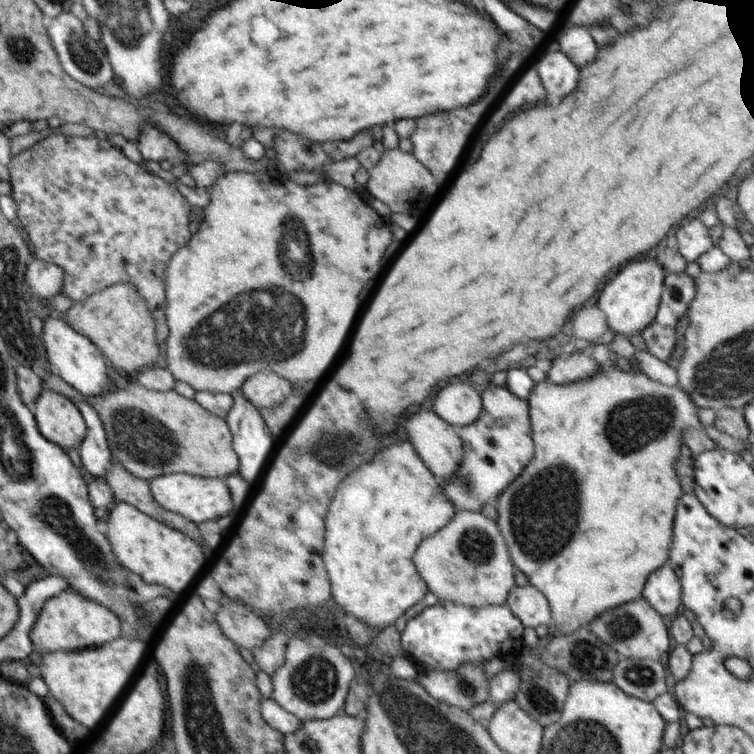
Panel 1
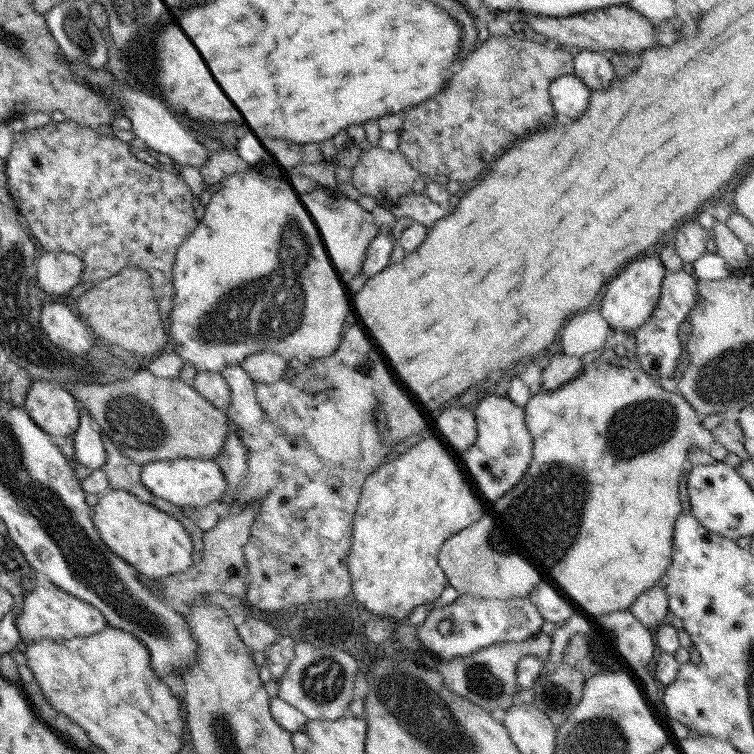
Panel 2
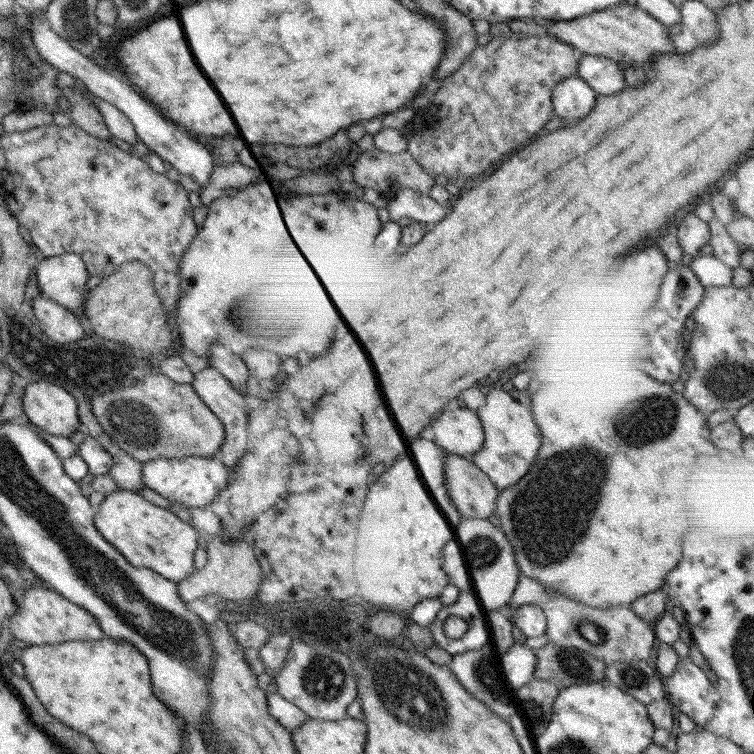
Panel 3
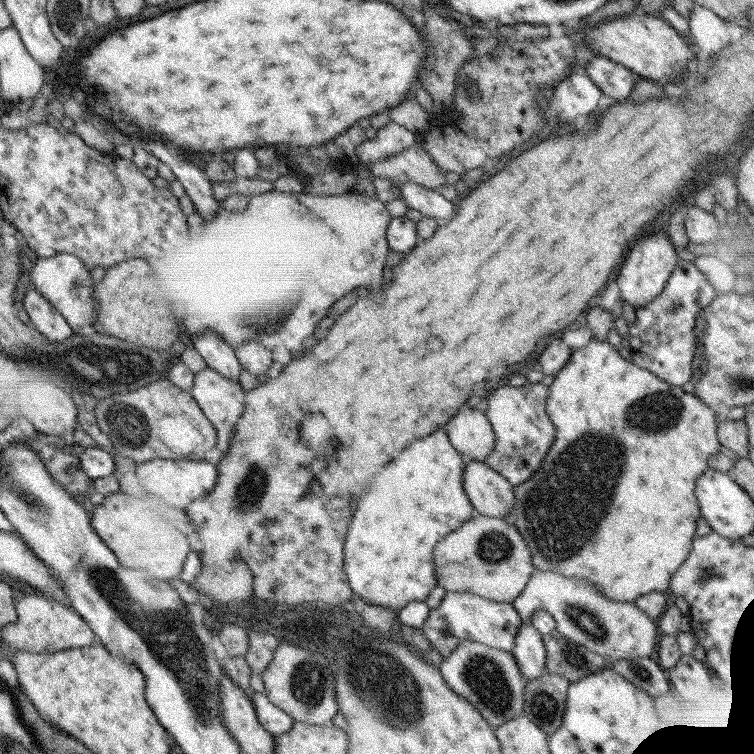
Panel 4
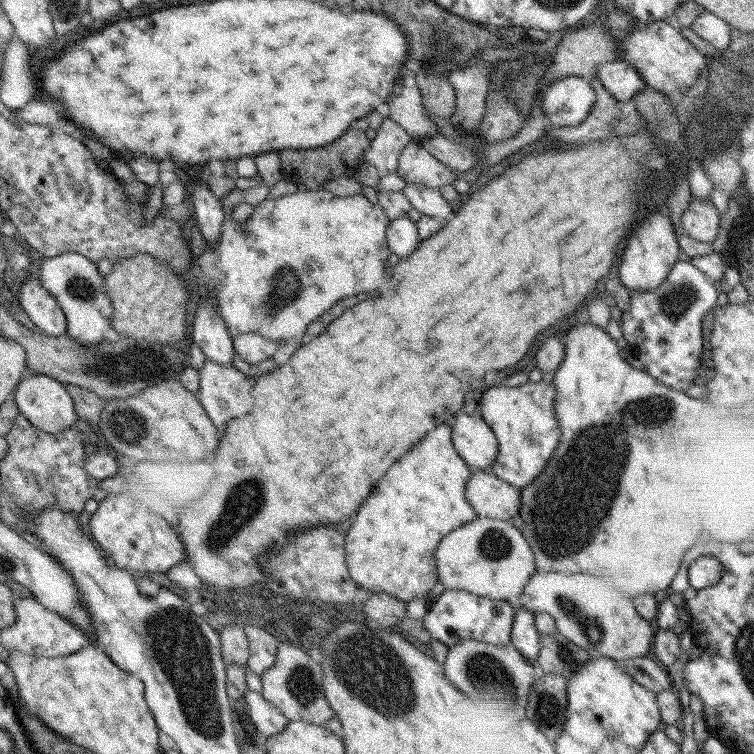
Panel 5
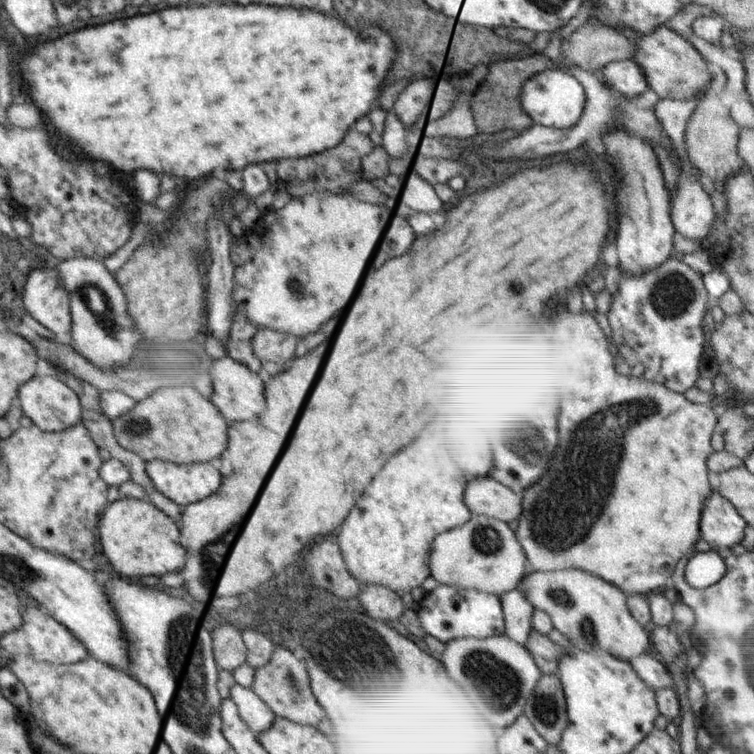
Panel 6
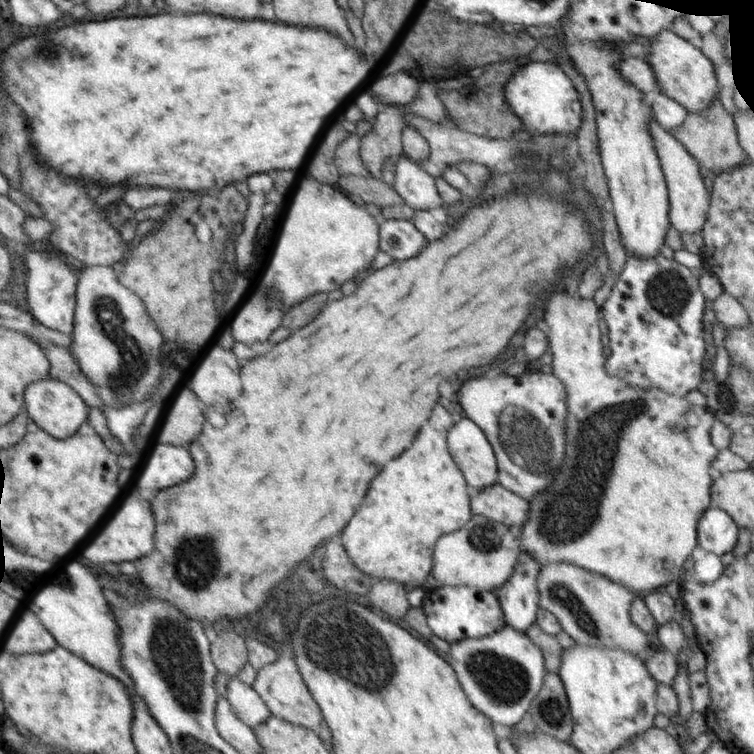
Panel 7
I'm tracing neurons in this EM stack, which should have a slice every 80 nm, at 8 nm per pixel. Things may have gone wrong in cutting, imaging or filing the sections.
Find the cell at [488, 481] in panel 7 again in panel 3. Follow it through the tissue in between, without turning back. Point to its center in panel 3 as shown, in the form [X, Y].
[460, 434]

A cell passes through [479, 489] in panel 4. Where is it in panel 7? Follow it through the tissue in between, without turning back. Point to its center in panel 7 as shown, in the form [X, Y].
[498, 504]

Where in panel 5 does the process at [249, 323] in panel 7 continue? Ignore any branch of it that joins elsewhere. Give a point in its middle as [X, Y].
[254, 347]

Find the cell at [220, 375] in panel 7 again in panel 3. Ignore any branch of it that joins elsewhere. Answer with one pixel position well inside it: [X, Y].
[219, 396]

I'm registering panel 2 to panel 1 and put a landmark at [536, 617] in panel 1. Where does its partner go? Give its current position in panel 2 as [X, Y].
[556, 610]

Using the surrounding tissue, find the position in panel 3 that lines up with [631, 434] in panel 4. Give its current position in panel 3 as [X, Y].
[623, 438]

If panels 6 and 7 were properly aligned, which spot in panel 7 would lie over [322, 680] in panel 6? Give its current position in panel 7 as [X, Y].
[322, 679]

